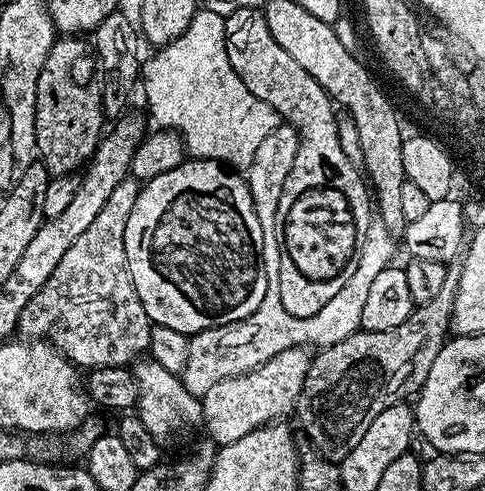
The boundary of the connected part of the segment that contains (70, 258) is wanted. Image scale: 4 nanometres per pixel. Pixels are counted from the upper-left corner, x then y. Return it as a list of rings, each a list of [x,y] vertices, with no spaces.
[[[125,179],[114,187],[110,199],[106,199],[102,211],[98,211],[94,218],[94,223],[90,223],[90,227],[78,235],[74,247],[62,255],[62,263],[54,267],[54,275],[46,279],[46,287],[42,287],[42,291],[26,303],[20,316],[24,319],[25,338],[54,343],[63,356],[79,368],[128,367],[149,352],[153,324],[146,315],[146,307],[142,307],[142,299],[138,299],[138,291],[134,291],[126,259],[126,219],[130,219],[130,211],[134,211],[134,199],[138,199],[141,188],[141,182],[135,179]]]

